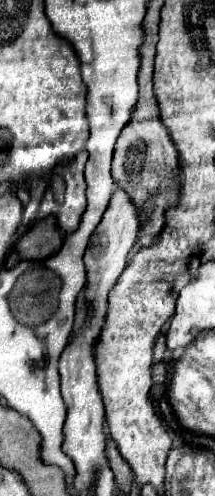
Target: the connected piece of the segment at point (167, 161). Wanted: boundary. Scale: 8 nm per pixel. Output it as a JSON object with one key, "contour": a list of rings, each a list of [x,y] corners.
{"contour":[[[160,116],[142,120],[142,122],[136,122],[132,118],[126,124],[126,128],[122,130],[122,134],[116,142],[112,176],[126,192],[130,192],[130,196],[134,200],[138,200],[140,206],[144,206],[144,202],[148,198],[154,200],[152,212],[142,210],[142,226],[140,226],[140,238],[138,238],[138,246],[150,246],[154,242],[154,238],[162,232],[166,208],[168,208],[168,204],[172,204],[170,202],[172,198],[166,196],[164,184],[172,178],[178,178],[178,150],[170,138],[166,126],[162,124]]]}

